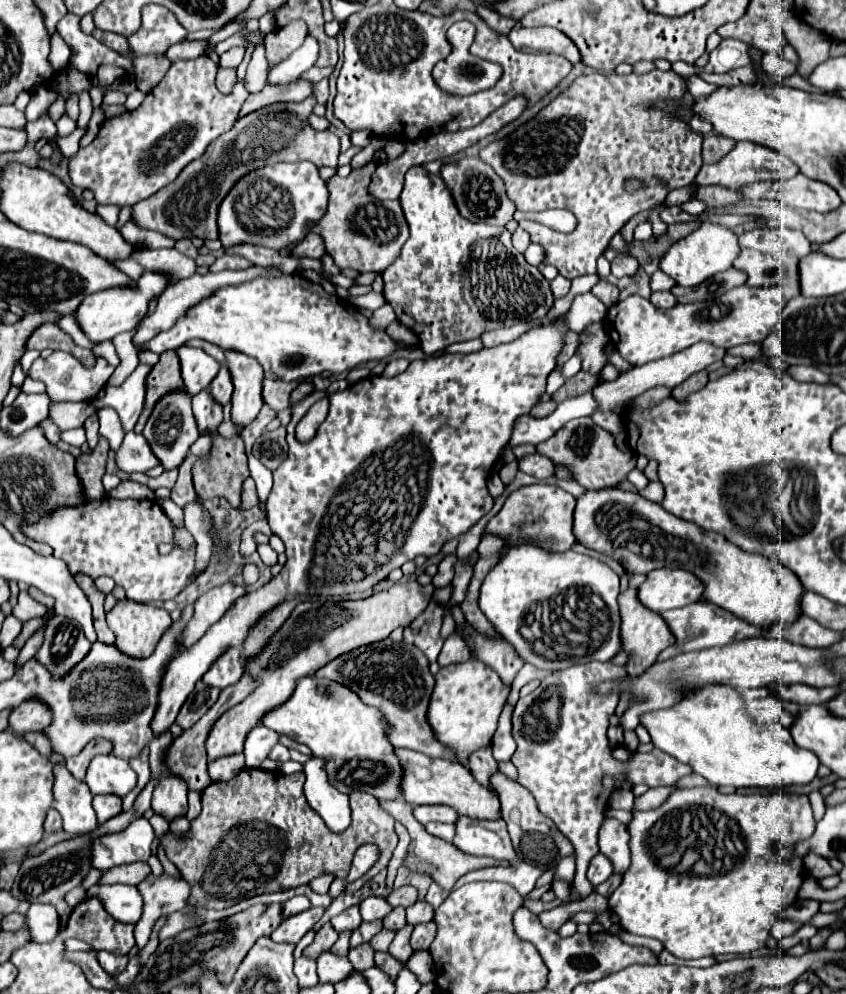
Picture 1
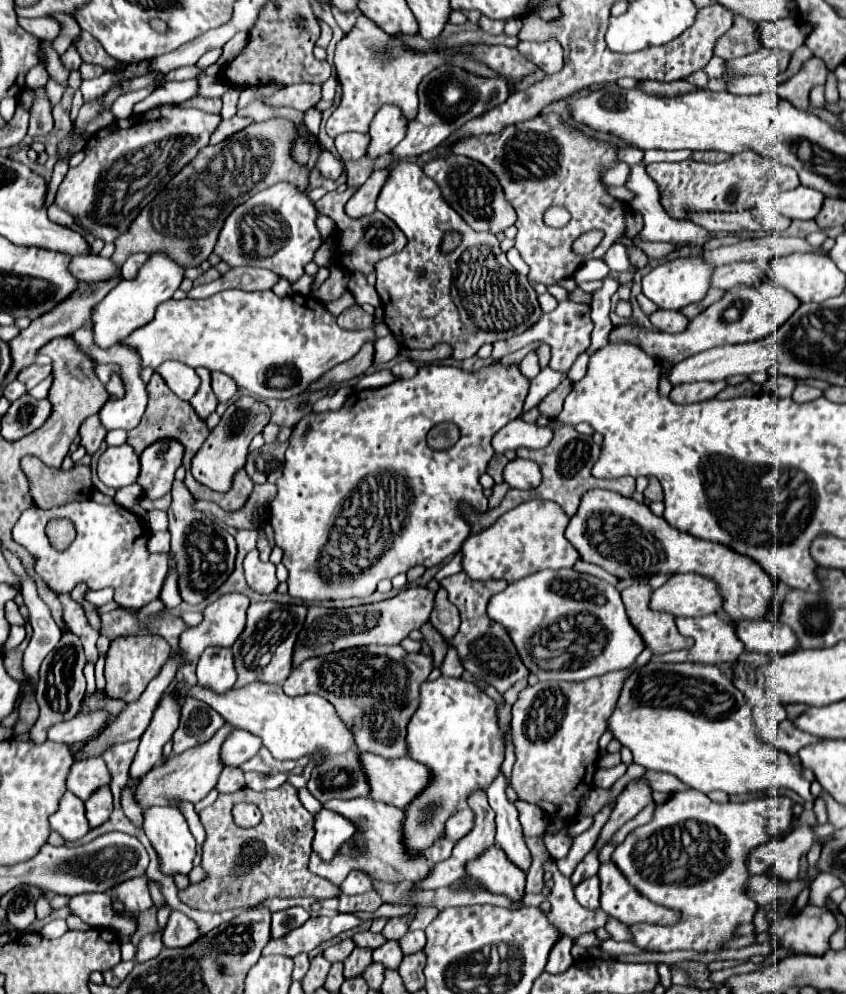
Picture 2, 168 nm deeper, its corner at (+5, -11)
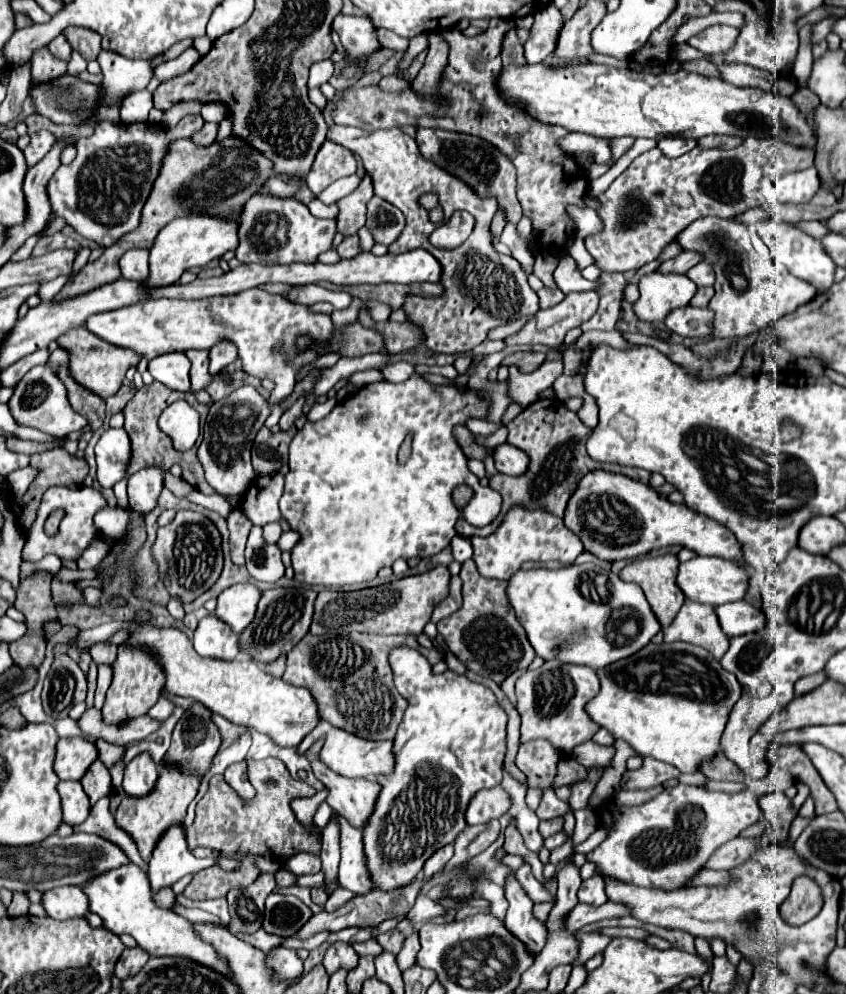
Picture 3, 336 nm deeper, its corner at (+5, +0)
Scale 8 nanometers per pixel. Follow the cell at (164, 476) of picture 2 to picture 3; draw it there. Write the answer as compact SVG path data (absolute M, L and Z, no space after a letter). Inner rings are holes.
M149 466L147 470L139 470L139 474L133 474L127 484L127 496L129 496L129 508L133 512L139 512L141 516L147 516L155 506L157 498L163 490L163 470Z

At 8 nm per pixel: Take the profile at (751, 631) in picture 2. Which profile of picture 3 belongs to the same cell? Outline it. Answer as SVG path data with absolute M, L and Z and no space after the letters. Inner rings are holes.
M745 600L715 606L715 614L719 618L719 624L721 624L723 632L729 638L761 630L763 622L765 622L763 612L759 608L755 608L755 606L751 606Z

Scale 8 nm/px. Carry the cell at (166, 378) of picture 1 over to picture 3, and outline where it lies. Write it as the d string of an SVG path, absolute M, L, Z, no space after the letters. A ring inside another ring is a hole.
M153 382L151 386L143 386L133 396L133 400L129 400L129 404L123 410L123 414L125 414L125 432L129 434L129 440L131 440L131 460L129 460L127 476L131 476L131 474L135 474L135 472L139 472L141 468L147 468L147 466L163 466L163 470L167 472L173 464L179 464L183 468L183 480L187 480L193 488L201 490L203 494L215 494L215 490L211 490L211 486L207 484L207 480L203 476L203 468L201 468L201 462L197 458L197 446L187 450L187 452L175 452L175 450L171 450L171 440L157 426L157 420L159 420L161 412L169 404L173 404L175 400L183 400L183 398L201 414L201 422L205 422L209 406L199 404L191 392L175 392L175 390L169 390L167 386L163 386L159 382Z

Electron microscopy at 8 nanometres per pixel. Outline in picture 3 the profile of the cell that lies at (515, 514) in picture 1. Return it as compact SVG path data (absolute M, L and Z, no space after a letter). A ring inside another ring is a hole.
M511 510L511 514L507 514L507 518L503 520L503 526L499 526L497 534L491 534L487 538L471 538L471 544L473 544L473 560L475 564L479 566L479 572L485 576L485 578L495 578L495 580L509 580L517 570L521 570L521 564L523 562L555 562L559 560L561 564L573 564L575 558L583 552L583 544L581 540L569 532L563 524L561 518L553 516L553 514L547 514L545 510Z

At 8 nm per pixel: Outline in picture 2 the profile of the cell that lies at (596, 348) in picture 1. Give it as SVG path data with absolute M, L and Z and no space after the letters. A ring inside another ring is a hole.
M561 301L559 307L551 313L543 313L541 319L529 327L527 331L523 331L521 335L515 335L507 341L495 341L493 343L493 359L501 359L513 351L519 351L527 345L531 345L533 341L543 341L547 345L551 345L551 363L549 367L561 373L569 373L569 369L573 367L573 363L577 361L577 357L587 351L587 347L591 345L591 331L593 331L593 321L589 317L589 305L581 305L581 303L573 303L573 301Z

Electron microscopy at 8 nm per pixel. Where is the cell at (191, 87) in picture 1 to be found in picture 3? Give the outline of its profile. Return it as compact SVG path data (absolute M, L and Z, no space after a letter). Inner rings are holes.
M185 116L173 130L161 126L159 132L147 132L151 124L129 124L121 128L111 122L99 122L95 134L81 138L75 148L77 156L69 166L59 166L47 182L47 196L53 216L63 218L83 238L103 248L117 244L119 238L139 226L143 204L159 174L167 144L175 138L189 138L203 126L201 116Z

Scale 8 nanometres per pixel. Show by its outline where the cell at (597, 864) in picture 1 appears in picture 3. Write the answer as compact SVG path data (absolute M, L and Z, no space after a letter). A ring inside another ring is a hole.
M593 876L585 880L579 888L579 902L591 904L591 906L601 906L607 902L605 894L605 880L601 876Z

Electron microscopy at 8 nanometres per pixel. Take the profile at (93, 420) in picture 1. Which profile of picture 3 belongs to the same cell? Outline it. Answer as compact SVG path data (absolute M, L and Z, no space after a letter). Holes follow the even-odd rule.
M67 364L61 366L61 368L57 368L57 376L61 378L61 382L63 382L65 388L67 388L71 406L75 406L75 410L79 410L79 412L89 420L89 426L91 426L93 430L101 428L103 418L105 418L105 400L99 398L95 392L87 390L85 386L77 384L77 382L69 376L69 366L67 366Z

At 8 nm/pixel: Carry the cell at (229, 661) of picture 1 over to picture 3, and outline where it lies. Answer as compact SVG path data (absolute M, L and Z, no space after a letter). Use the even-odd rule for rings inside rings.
M205 616L193 636L193 646L201 656L235 660L239 656L239 642L235 632L217 616Z

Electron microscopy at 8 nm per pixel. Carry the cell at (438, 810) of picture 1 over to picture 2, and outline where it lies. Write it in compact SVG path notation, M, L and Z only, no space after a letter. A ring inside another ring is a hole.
M463 807L445 821L445 837L455 843L471 831L471 825L473 825L473 813L469 807Z

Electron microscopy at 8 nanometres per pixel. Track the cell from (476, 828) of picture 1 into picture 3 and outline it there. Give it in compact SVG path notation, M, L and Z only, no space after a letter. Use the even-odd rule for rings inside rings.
M509 876L505 896L509 900L509 910L505 918L507 930L525 944L531 956L537 956L547 942L547 928L543 922L535 920L531 912L533 902L531 898L527 898L527 894L523 894L523 888L519 886L519 882L515 882L515 876Z

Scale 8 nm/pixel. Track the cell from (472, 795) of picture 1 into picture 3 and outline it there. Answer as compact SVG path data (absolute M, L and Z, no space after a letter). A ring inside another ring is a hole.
M321 720L305 738L303 742L297 746L299 754L307 754L307 750L317 742L323 742L323 748L319 752L319 760L329 766L331 770L335 770L341 776L349 776L349 778L373 778L377 774L389 774L393 770L393 758L391 758L391 742L373 742L373 740L365 740L359 736L353 736L341 728L331 726L329 722Z

